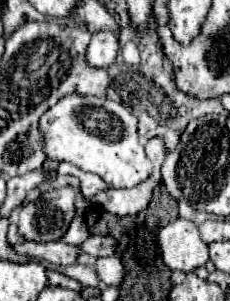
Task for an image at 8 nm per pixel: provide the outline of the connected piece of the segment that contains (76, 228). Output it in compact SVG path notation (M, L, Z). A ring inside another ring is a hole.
M76 215L74 221L70 223L70 229L68 229L66 235L62 237L62 241L64 241L64 243L70 243L70 245L82 245L88 237L90 237L90 229L88 229L84 217Z

